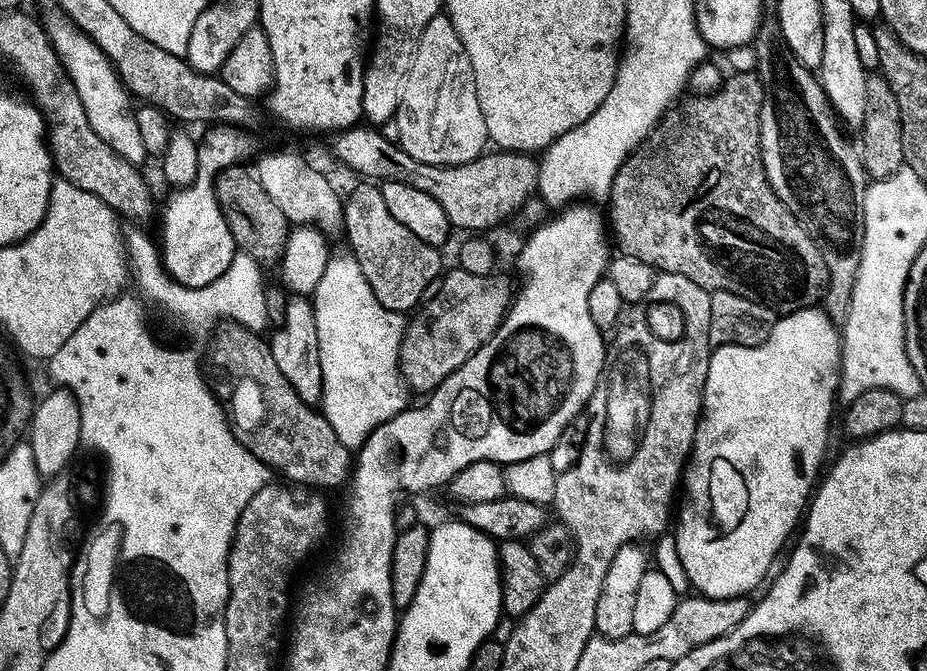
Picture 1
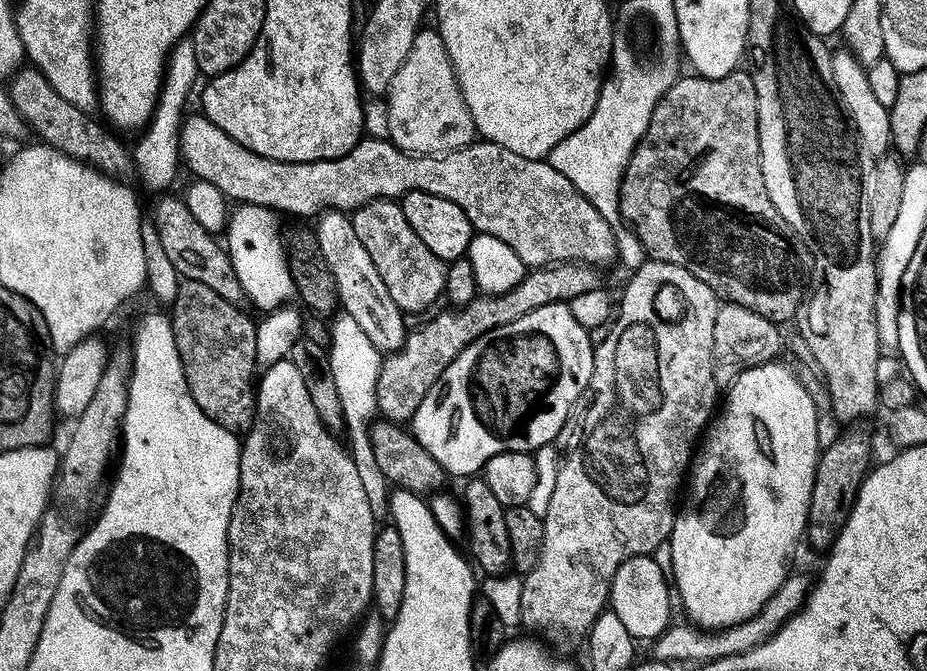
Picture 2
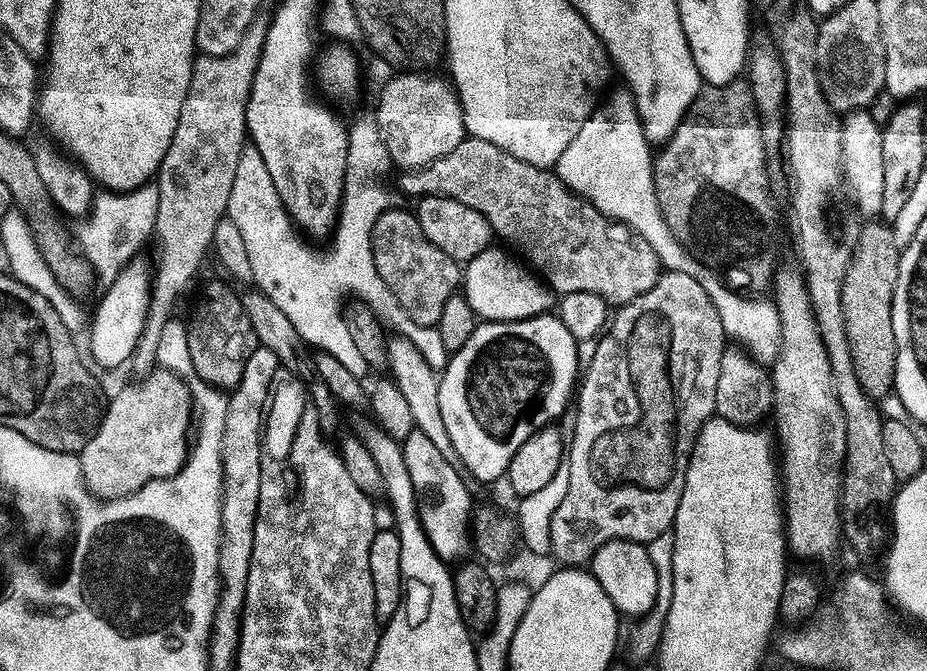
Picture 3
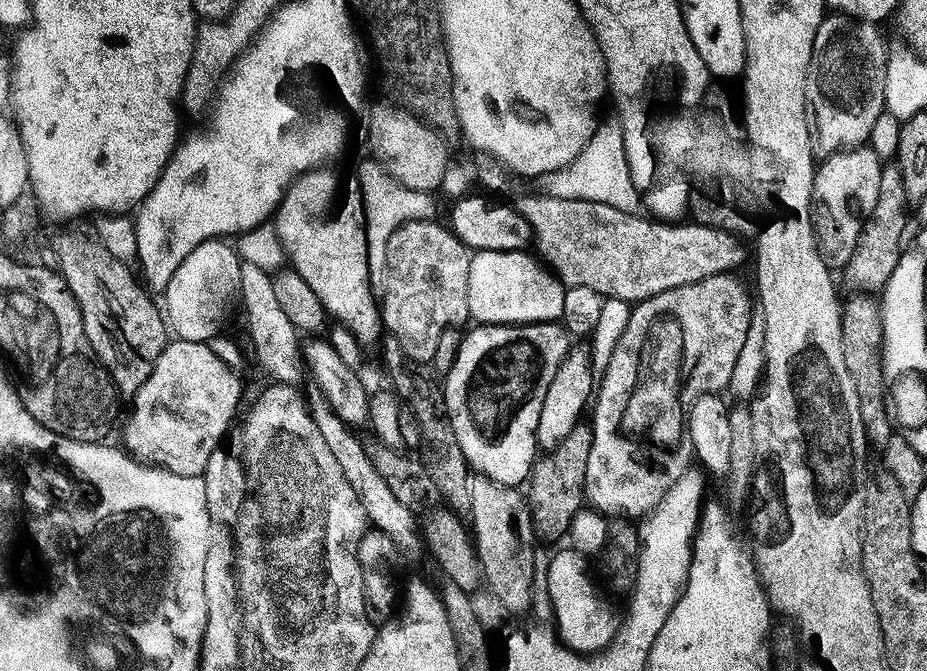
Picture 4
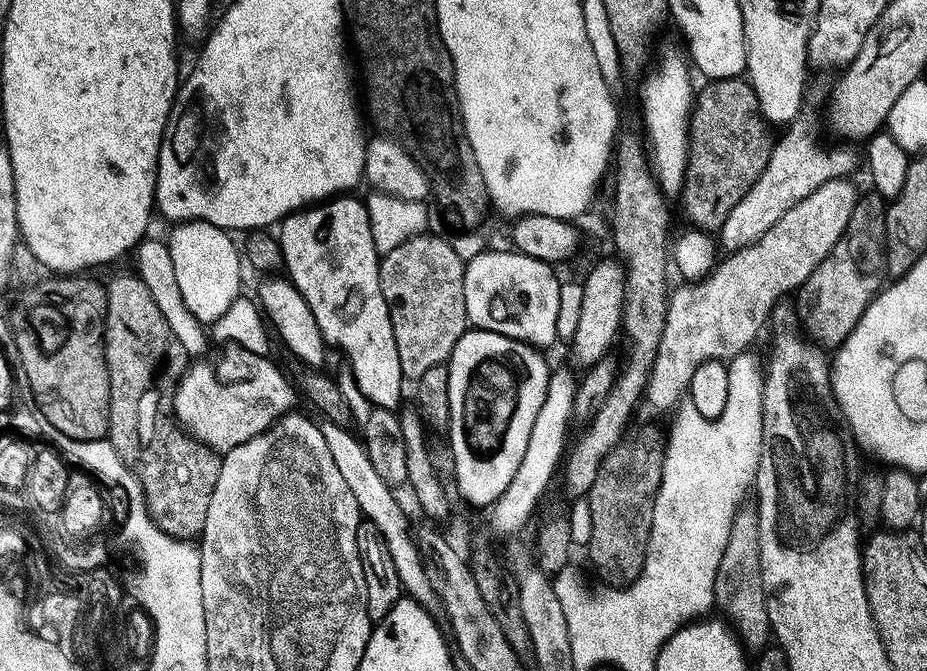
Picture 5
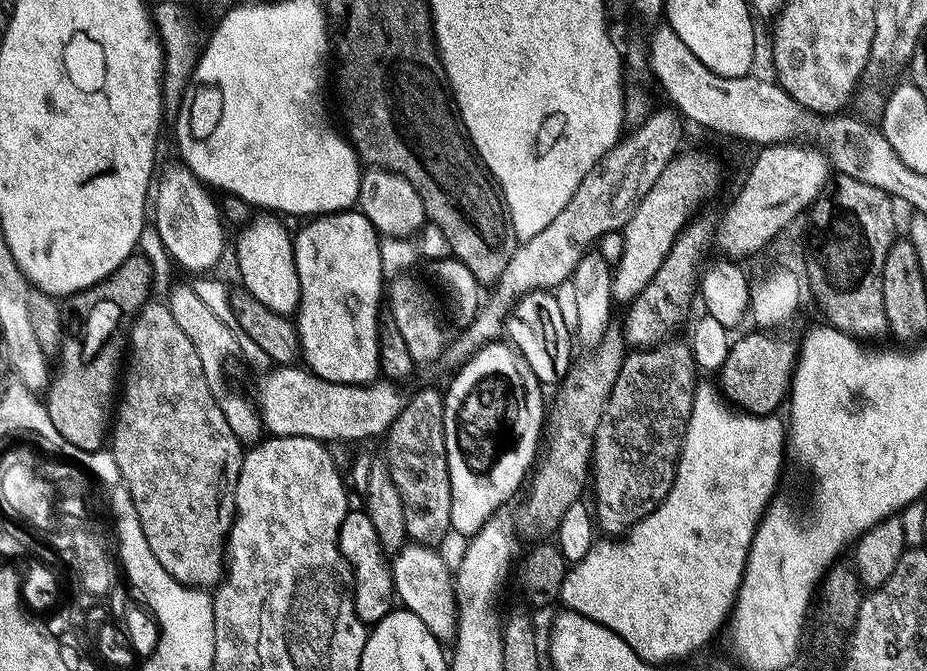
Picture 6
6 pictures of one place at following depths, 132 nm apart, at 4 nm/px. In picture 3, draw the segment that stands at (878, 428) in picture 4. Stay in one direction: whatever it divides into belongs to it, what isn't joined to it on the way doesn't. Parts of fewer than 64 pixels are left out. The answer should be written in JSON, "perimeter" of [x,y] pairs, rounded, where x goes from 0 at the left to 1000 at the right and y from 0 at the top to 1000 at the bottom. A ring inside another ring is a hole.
{"perimeter":[[[941,325],[928,340],[917,396],[908,426],[909,480],[921,535],[922,557],[937,592],[951,596],[965,574],[968,505],[963,483],[963,438],[968,426],[973,370],[964,356],[963,338]]]}

